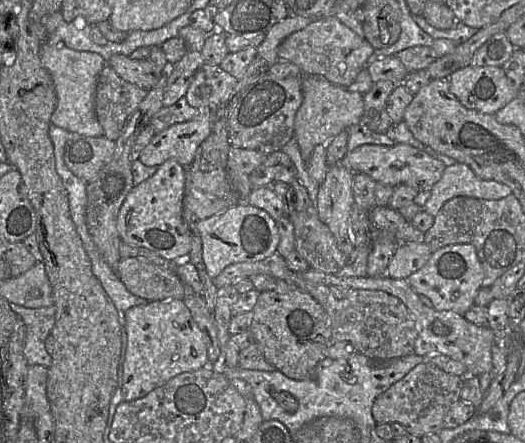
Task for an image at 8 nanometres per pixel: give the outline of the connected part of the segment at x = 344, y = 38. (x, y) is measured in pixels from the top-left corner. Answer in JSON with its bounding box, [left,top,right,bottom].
[278,16,375,88]

